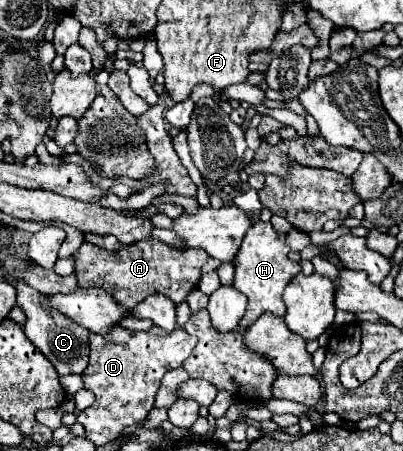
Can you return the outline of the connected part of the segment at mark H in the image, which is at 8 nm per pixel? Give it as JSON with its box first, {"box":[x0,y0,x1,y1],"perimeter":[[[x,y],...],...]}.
{"box":[235,220,301,328],"perimeter":[[[257,220],[253,228],[245,234],[245,240],[237,252],[235,260],[235,288],[243,292],[249,298],[249,306],[245,316],[241,318],[239,326],[249,328],[263,312],[271,312],[275,316],[285,316],[285,304],[283,304],[283,290],[289,284],[289,280],[301,272],[301,266],[291,262],[289,258],[289,248],[285,244],[285,234],[277,234],[271,226],[271,222],[261,222]]]}

